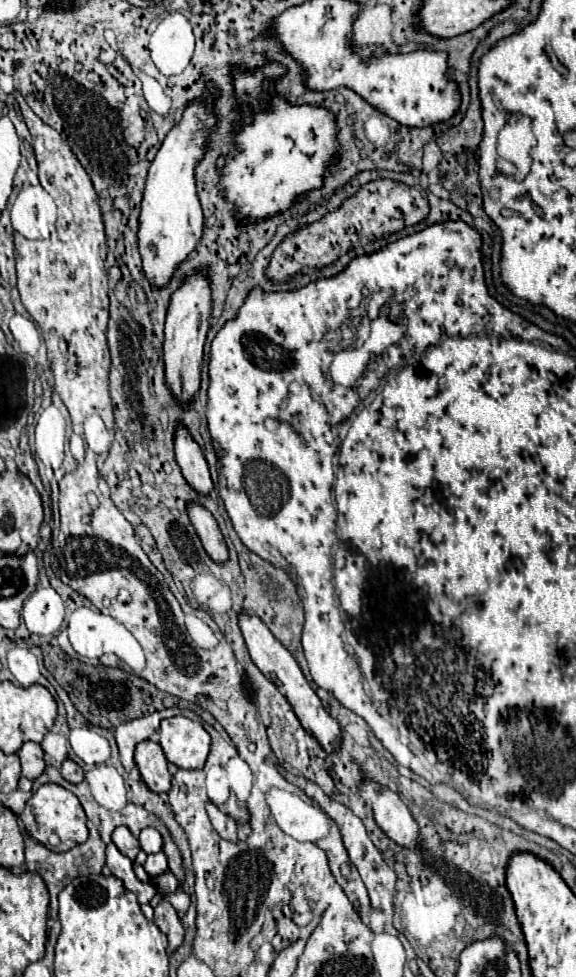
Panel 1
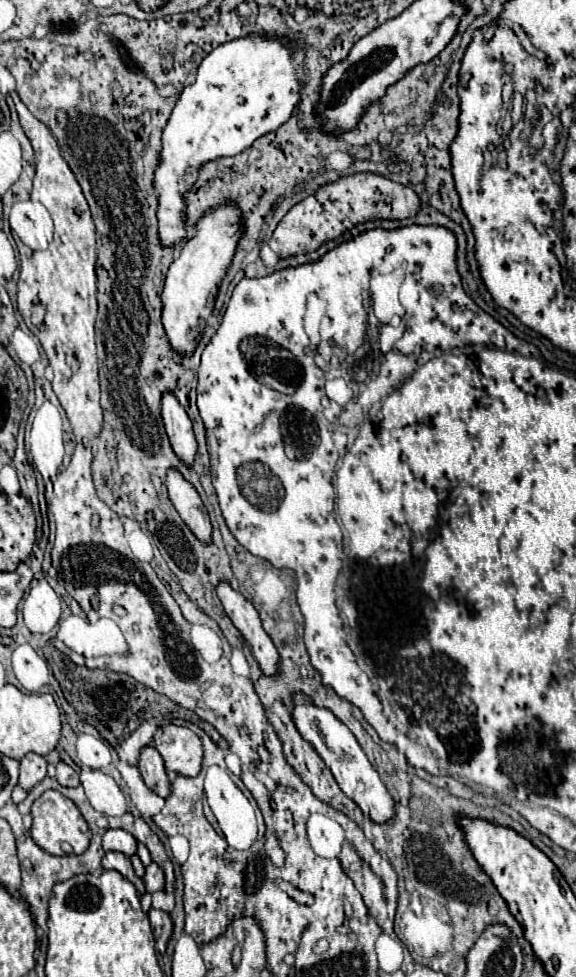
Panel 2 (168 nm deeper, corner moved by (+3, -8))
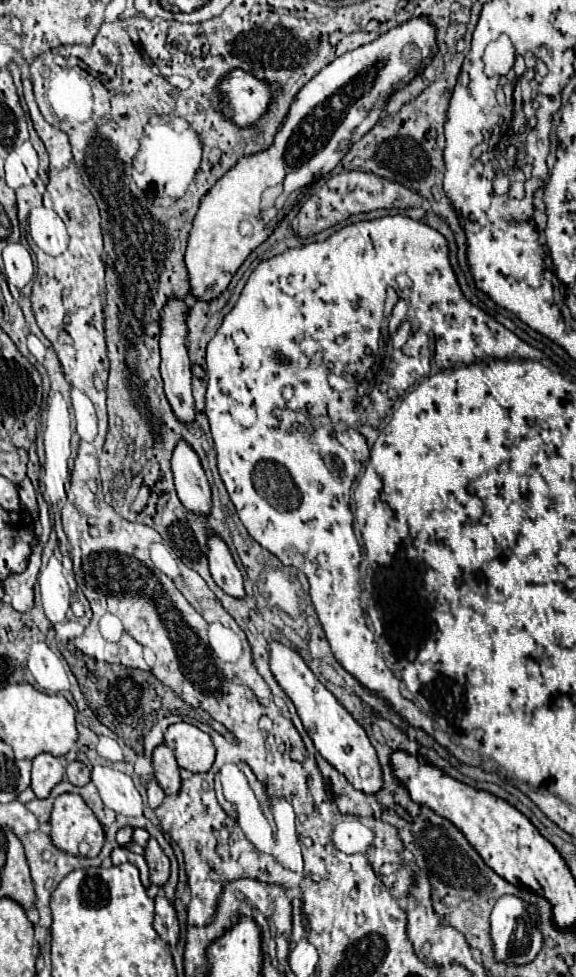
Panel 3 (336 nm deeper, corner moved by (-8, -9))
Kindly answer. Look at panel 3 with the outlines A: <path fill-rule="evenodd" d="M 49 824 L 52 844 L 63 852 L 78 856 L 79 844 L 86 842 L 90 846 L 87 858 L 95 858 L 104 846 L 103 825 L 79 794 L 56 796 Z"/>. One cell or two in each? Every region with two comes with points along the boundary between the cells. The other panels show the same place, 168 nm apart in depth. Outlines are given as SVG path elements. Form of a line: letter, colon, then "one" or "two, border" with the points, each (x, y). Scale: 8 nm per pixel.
A: one

